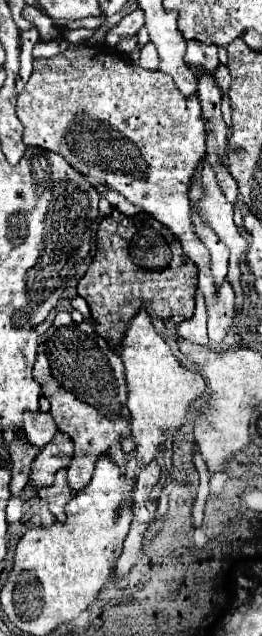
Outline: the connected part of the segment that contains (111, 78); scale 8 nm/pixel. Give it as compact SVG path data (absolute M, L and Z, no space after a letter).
M104 42L98 46L74 44L58 56L34 60L34 72L24 90L18 94L16 114L24 126L22 142L26 146L40 146L60 154L70 166L74 166L74 170L90 178L90 182L120 192L138 208L154 214L158 222L176 234L186 256L198 266L198 290L206 300L210 342L222 342L232 324L234 292L230 286L216 286L210 270L210 252L194 232L188 204L188 182L196 162L204 154L204 126L200 120L198 94L194 92L186 98L168 74L134 66L126 54L116 52Z

